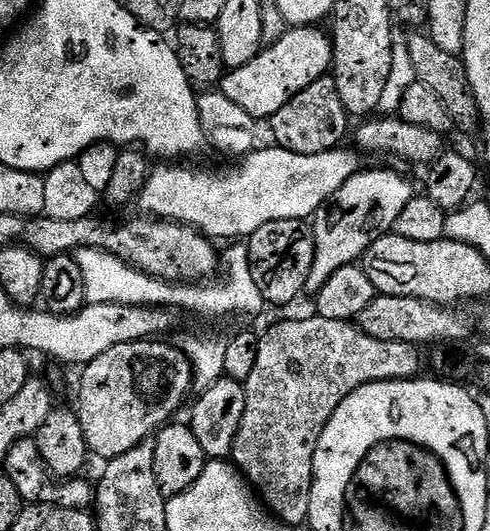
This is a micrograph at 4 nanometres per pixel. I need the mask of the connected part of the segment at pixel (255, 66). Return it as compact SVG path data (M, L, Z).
M317 25L296 26L287 29L276 44L266 46L258 53L256 60L248 60L244 68L227 70L222 77L220 89L228 100L240 104L248 116L256 120L269 120L292 96L300 96L308 84L327 77L334 65L334 44L329 33Z

